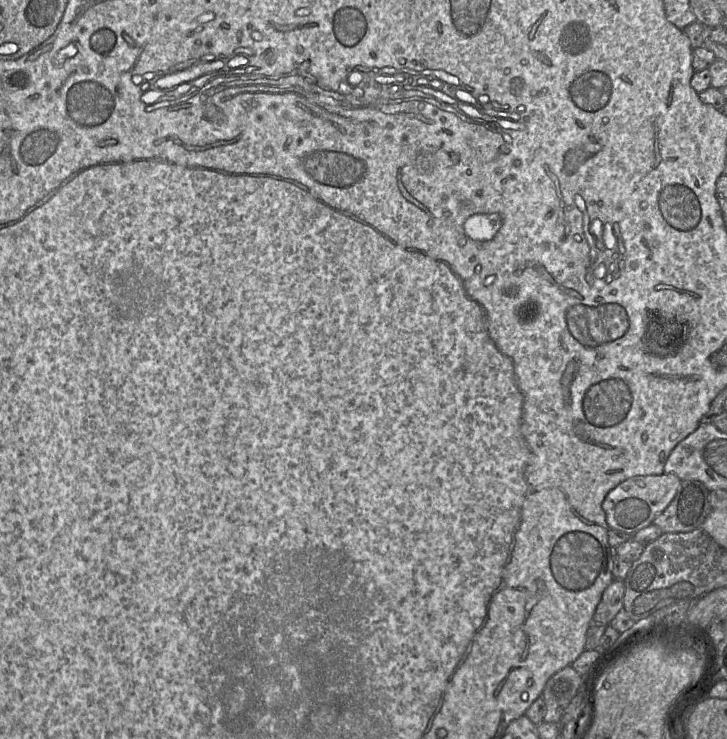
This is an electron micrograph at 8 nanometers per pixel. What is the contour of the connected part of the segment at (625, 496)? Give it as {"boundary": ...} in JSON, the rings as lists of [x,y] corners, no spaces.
{"boundary":[[[674,474],[642,475],[624,480],[610,490],[602,502],[606,522],[610,529],[635,534],[652,524],[675,497],[681,480]]]}

